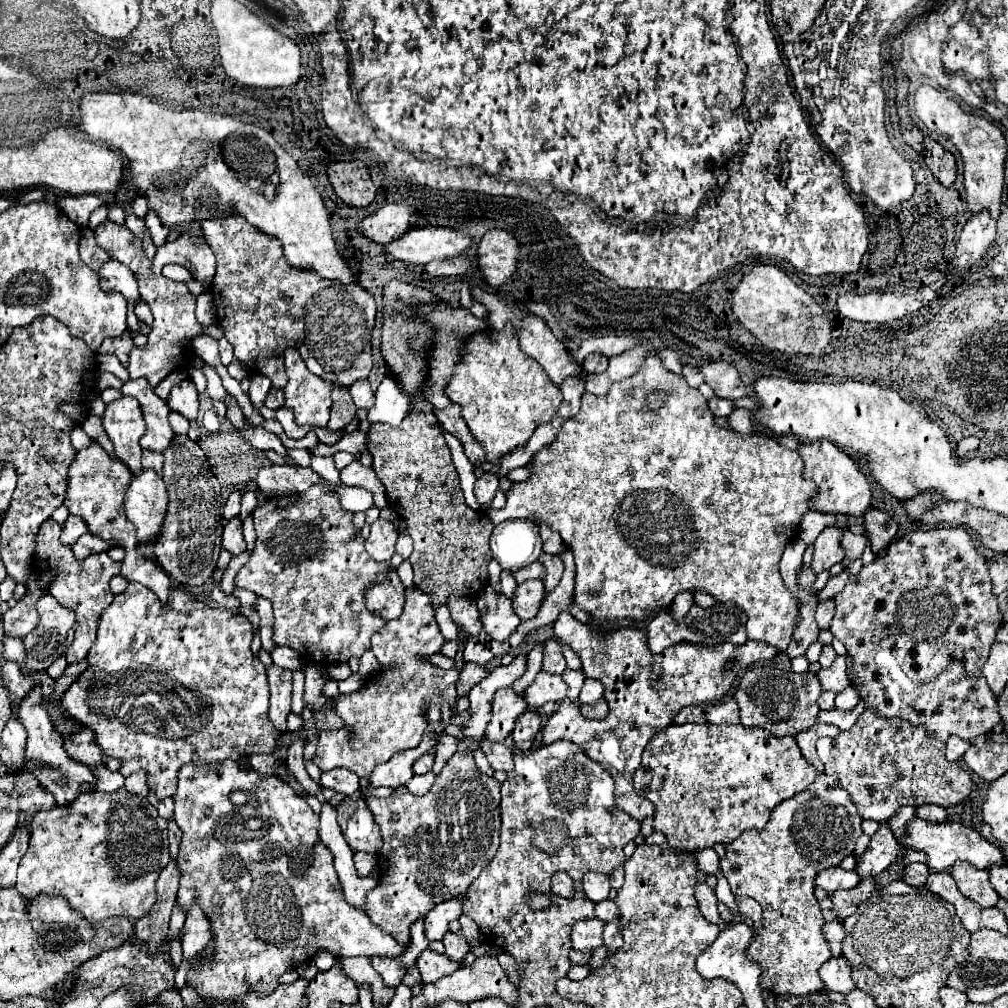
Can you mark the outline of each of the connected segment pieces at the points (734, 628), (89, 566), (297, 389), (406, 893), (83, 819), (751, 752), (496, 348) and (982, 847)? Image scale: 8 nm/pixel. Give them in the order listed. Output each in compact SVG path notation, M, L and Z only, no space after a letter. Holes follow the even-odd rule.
M718 602L714 608L692 606L692 610L688 612L688 616L682 622L674 620L670 610L662 610L646 628L648 650L658 654L666 646L672 646L676 642L692 642L692 644L704 644L704 646L716 646L716 644L730 642L734 646L740 646L740 644L748 642L744 624L746 624L746 614L742 614L742 610L738 610L732 602L724 602L724 604Z
M52 518L46 520L40 526L38 532L38 542L36 542L36 564L40 570L52 570L54 580L50 582L48 594L52 594L62 606L70 608L76 612L76 636L72 640L72 644L66 650L66 660L68 664L72 662L80 662L86 658L90 646L96 640L96 630L98 630L98 620L100 614L110 606L114 594L110 592L110 578L120 574L120 562L110 560L106 554L90 554L86 560L78 562L70 550L70 546L62 546L60 544L60 535L62 525L56 524Z
M286 348L284 364L288 374L288 384L284 386L284 404L294 410L296 422L300 426L310 424L316 428L324 428L328 424L332 404L330 382L314 376L306 368L296 348Z
M458 746L456 754L448 760L448 764L446 764L446 766L442 768L442 772L436 776L436 780L434 780L432 788L428 790L428 794L424 794L424 796L414 796L414 794L410 794L410 790L408 790L406 786L398 786L398 788L394 790L394 794L388 796L388 798L368 796L368 798L364 798L364 802L366 802L368 810L374 814L374 822L380 826L380 834L382 834L382 842L384 842L384 846L382 846L380 852L378 852L378 866L380 866L382 876L380 876L380 880L378 880L378 886L376 886L374 890L370 890L368 896L366 896L366 912L368 912L368 916L370 916L372 922L378 922L378 928L380 928L382 932L390 934L398 944L408 944L408 942L410 942L410 926L412 926L416 920L426 918L426 914L428 914L436 904L446 902L446 900L450 900L450 898L456 898L456 896L464 894L464 892L468 890L468 886L472 884L472 880L476 880L478 874L482 872L482 868L494 858L494 854L496 854L496 850L498 850L498 844L500 844L500 784L498 784L492 776L480 772L478 766L474 764L472 754L470 754L464 746Z
M124 786L116 792L82 792L68 806L58 806L54 812L36 814L30 824L30 846L20 860L16 890L22 898L34 900L40 894L62 896L68 904L82 912L88 922L100 922L112 916L126 916L138 920L150 912L156 902L156 880L170 862L166 820L158 816L156 808Z
M670 724L658 730L648 742L642 764L634 772L634 790L654 804L654 830L662 832L672 848L694 852L710 848L716 842L728 844L746 828L762 830L774 806L806 790L816 776L818 770L802 756L794 736L778 738L742 724Z
M510 324L502 330L482 330L470 336L462 362L450 380L448 398L462 406L462 416L472 436L486 448L488 462L510 454L516 446L528 442L536 426L546 424L558 412L562 394L544 374L542 366L524 354L518 346L516 332ZM496 354L502 354L496 362ZM496 412L504 420L496 420Z
M914 818L912 822L908 822L908 838L902 842L904 846L908 848L914 848L914 850L922 850L928 854L928 866L932 870L948 870L950 866L954 866L954 862L962 860L962 862L968 862L970 866L978 868L978 870L988 870L992 866L1004 866L1006 864L1006 858L1004 858L1004 852L988 842L986 838L982 838L976 830L972 828L966 828L958 822L942 822L942 824L930 824L930 822L922 822L920 818Z

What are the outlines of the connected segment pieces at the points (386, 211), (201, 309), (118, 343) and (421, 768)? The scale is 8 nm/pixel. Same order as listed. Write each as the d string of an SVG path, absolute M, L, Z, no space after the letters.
M386 204L378 212L360 222L360 234L380 244L394 242L404 232L410 232L410 228L414 228L410 222L412 216L418 216L418 212L412 206Z
M202 292L198 298L198 308L196 308L196 318L202 326L214 324L216 322L216 312L214 312L214 304L212 304L212 294L210 292Z
M122 334L122 336L116 338L116 340L112 338L110 342L112 342L112 344L110 344L110 348L108 348L106 352L108 352L108 354L114 354L114 356L120 360L120 364L126 368L126 366L128 366L128 354L130 354L128 350L134 348L132 338L130 338L128 334Z
M436 746L430 748L426 754L422 754L416 762L414 762L414 774L426 774L432 770L434 764L434 754L436 754Z

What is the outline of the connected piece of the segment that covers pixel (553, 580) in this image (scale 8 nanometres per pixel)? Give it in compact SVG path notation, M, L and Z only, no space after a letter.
M542 554L540 558L542 558L544 566L546 566L546 578L542 580L544 582L544 590L546 590L546 594L550 594L558 586L560 578L562 578L564 564L562 564L562 560L556 554Z

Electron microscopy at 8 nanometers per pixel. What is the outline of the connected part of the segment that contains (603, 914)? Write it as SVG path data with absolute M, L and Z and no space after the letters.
M604 900L604 902L598 902L596 904L596 918L598 920L604 920L604 922L610 922L614 918L618 918L618 906L612 902L612 900Z

